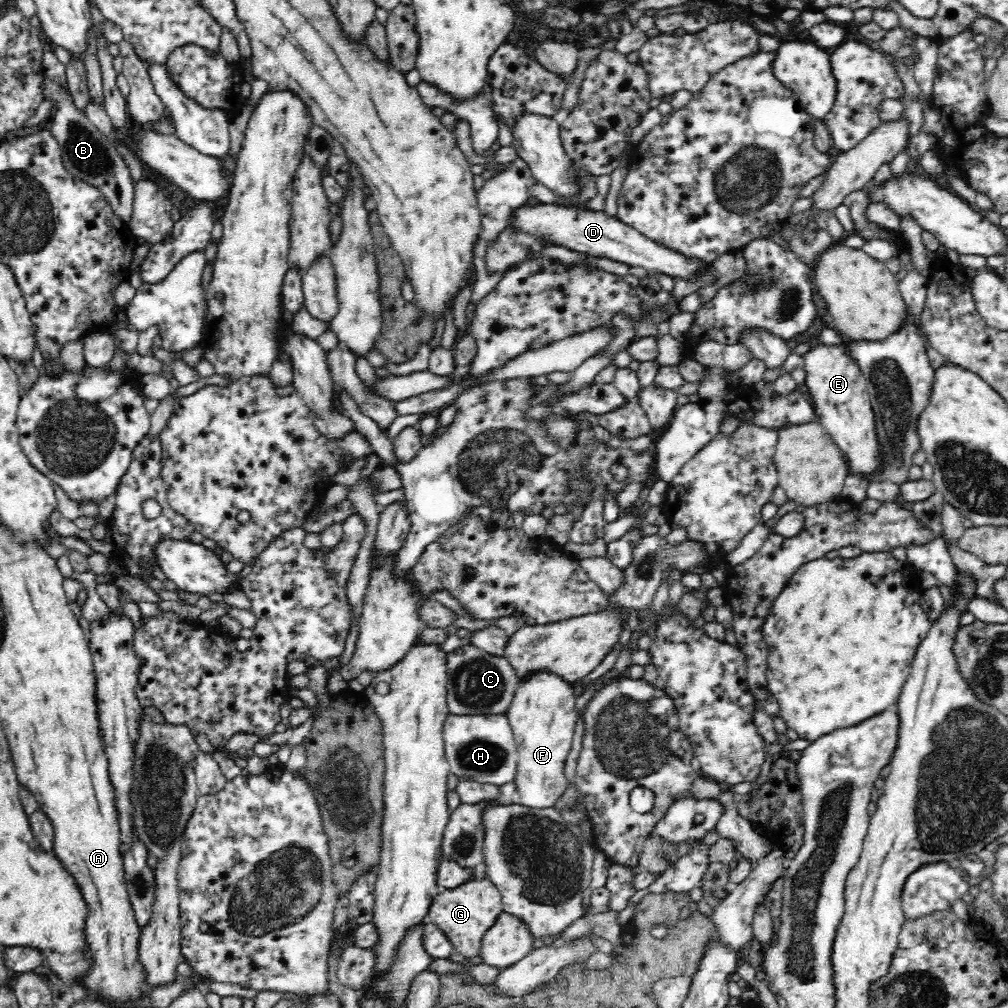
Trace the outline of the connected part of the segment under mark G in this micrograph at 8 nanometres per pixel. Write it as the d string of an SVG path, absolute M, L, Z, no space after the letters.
M471 873L466 882L459 883L454 888L441 889L432 899L427 912L427 922L438 925L440 930L450 939L456 952L470 960L476 957L482 934L496 922L498 915L503 911L501 892L485 874L483 878L474 877Z

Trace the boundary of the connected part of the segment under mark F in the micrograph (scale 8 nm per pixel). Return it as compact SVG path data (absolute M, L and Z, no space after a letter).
M531 671L520 679L512 703L506 713L514 739L518 746L519 761L515 776L518 802L530 808L550 808L561 800L568 788L564 775L564 761L572 747L579 699L574 696L574 685L569 679L553 671Z

